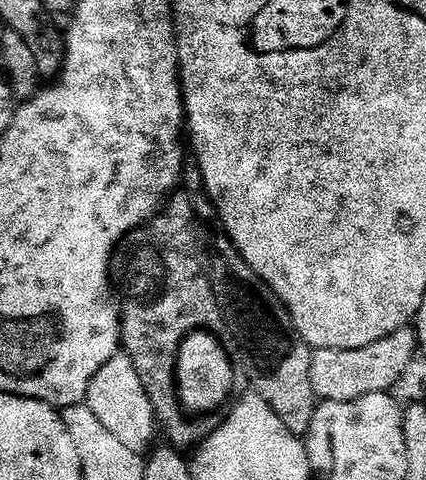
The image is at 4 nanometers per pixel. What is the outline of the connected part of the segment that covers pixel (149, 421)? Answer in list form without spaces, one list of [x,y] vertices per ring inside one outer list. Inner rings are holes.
[[[115,354],[102,368],[102,372],[98,372],[88,389],[86,405],[92,409],[94,416],[98,416],[98,420],[102,420],[109,432],[114,432],[114,436],[118,436],[118,440],[126,444],[126,448],[144,452],[144,449],[147,451],[153,445],[152,437],[158,434],[156,413],[150,404],[150,396],[146,396],[146,388],[142,388],[142,380],[127,354]]]

